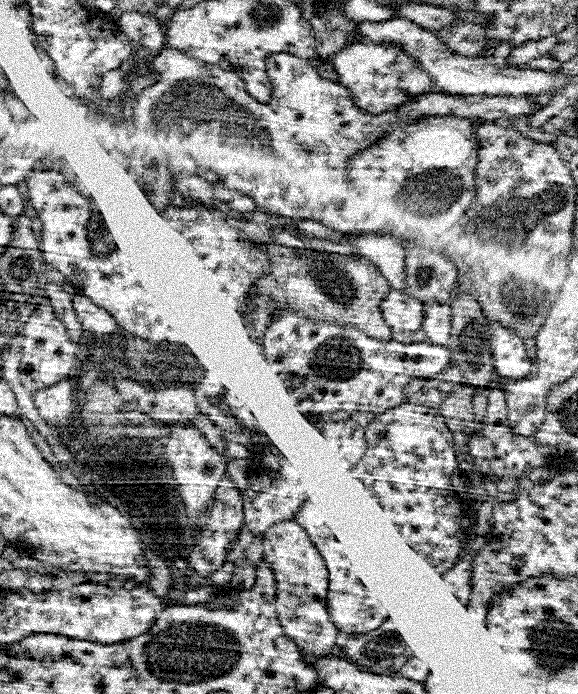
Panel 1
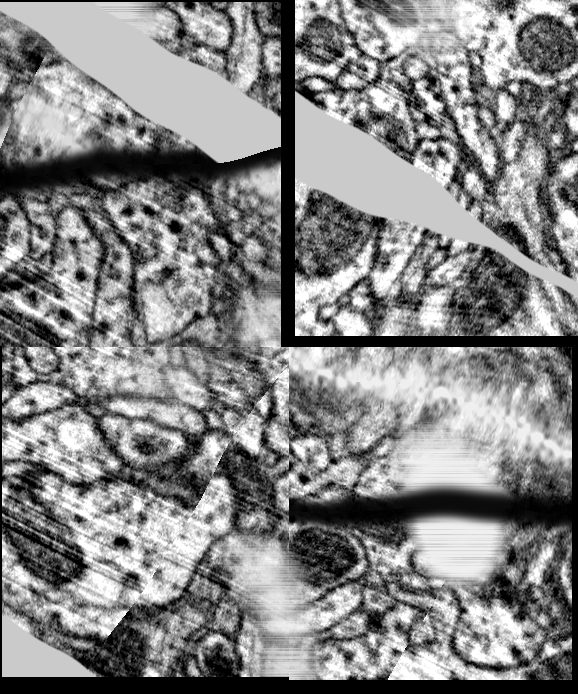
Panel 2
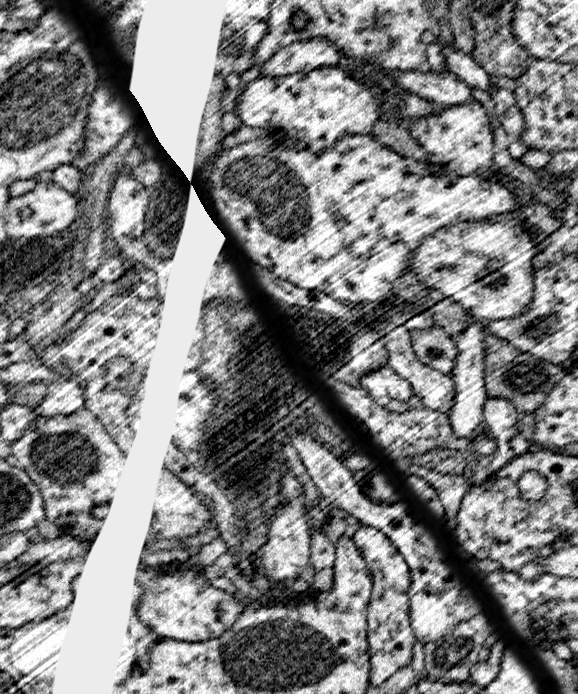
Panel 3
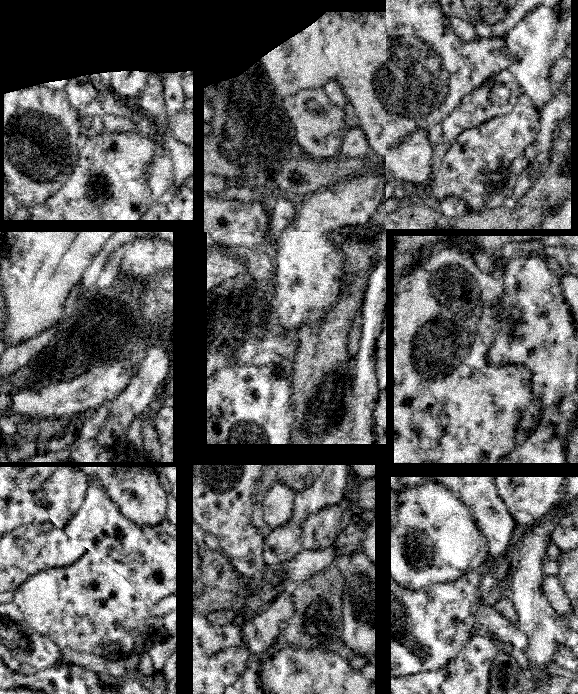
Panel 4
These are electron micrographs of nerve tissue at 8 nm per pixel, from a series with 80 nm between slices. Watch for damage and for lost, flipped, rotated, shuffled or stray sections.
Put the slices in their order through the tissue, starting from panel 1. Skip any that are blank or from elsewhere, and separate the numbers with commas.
1, 4, 3, 2

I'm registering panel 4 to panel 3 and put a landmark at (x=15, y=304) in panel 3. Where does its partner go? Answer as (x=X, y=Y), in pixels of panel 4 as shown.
(x=230, y=125)

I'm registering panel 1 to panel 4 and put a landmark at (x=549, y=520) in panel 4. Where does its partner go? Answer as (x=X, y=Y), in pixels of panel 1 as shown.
(x=434, y=58)

